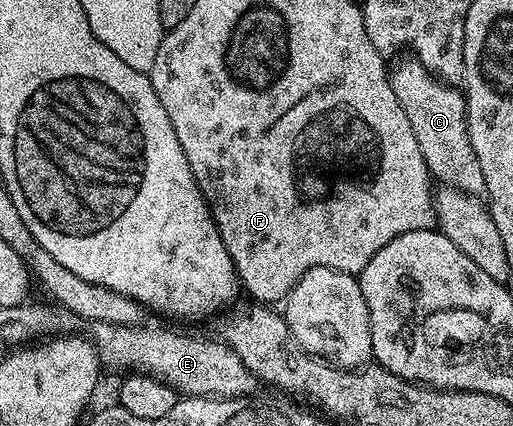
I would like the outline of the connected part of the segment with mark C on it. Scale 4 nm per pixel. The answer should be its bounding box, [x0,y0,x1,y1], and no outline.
[390,60,486,198]

